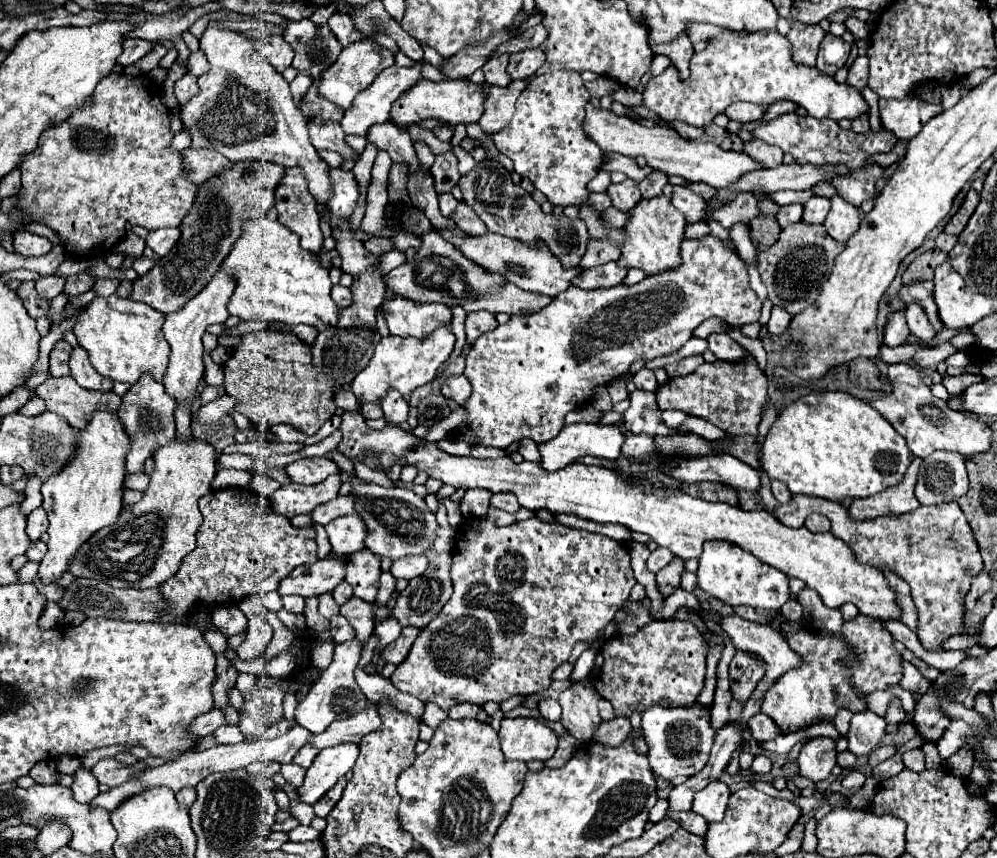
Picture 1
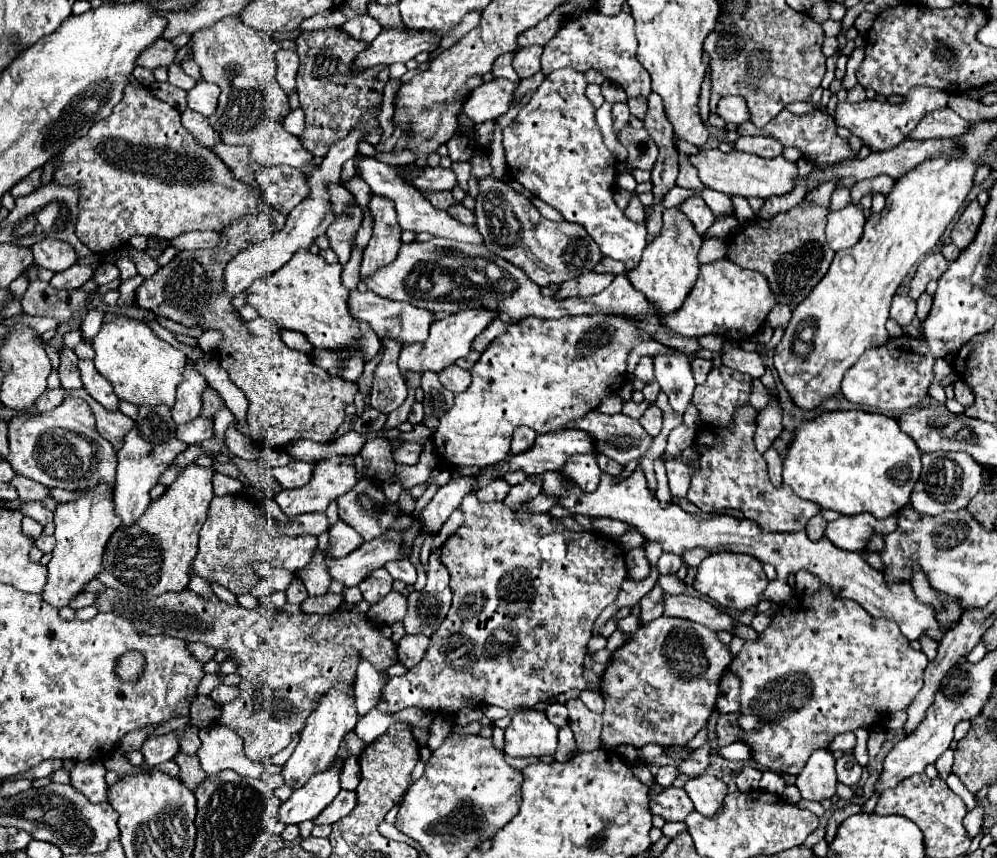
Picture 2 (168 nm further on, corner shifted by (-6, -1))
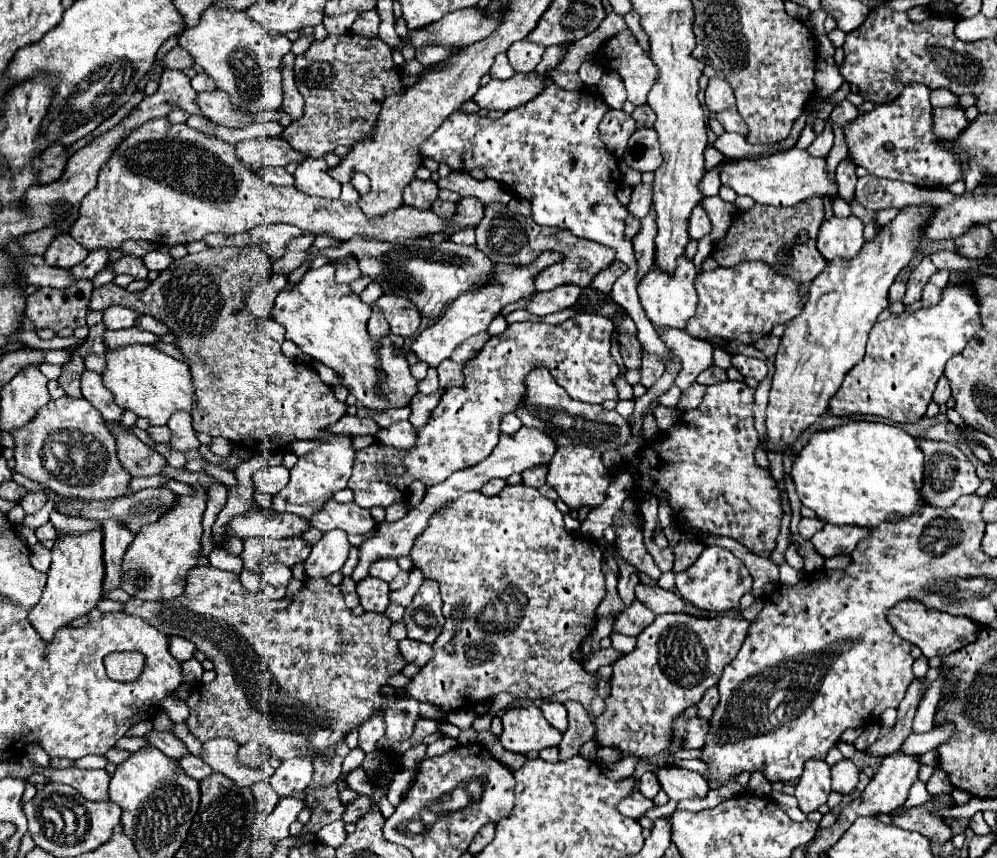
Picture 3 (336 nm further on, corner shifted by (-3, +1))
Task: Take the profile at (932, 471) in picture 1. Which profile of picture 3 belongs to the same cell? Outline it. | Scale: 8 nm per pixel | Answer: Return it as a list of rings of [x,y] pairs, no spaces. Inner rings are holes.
[[[920,439],[920,449],[926,457],[926,469],[924,469],[924,499],[934,505],[934,507],[950,507],[960,499],[962,495],[970,495],[980,487],[980,479],[976,475],[976,467],[968,461],[968,457],[956,447],[946,441],[930,441],[930,439]]]

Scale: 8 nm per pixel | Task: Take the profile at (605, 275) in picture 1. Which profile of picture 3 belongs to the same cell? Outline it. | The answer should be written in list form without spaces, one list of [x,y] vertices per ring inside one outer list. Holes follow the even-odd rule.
[[[560,285],[560,287],[552,289],[552,291],[536,293],[528,301],[526,311],[532,313],[532,315],[538,315],[538,317],[544,317],[548,313],[556,313],[556,311],[572,307],[576,303],[576,299],[580,297],[580,293],[584,293],[584,291],[576,289],[574,285]]]

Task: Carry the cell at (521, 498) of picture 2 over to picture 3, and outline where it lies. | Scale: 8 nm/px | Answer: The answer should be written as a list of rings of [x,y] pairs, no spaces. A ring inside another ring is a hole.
[[[538,465],[538,467],[526,469],[522,473],[522,477],[524,477],[526,485],[530,485],[530,487],[542,487],[546,483],[546,473],[548,473],[548,467],[546,465]]]

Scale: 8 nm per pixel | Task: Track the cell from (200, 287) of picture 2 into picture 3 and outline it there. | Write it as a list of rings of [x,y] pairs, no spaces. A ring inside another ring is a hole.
[[[260,245],[218,247],[196,255],[186,255],[176,259],[156,281],[150,283],[148,289],[140,293],[128,293],[114,283],[94,289],[88,309],[104,311],[112,305],[122,305],[136,313],[156,317],[176,335],[176,347],[182,351],[192,371],[192,383],[198,395],[196,411],[192,413],[194,431],[212,437],[226,437],[234,443],[244,443],[246,439],[266,439],[274,447],[282,447],[298,439],[314,439],[324,427],[336,423],[346,413],[346,405],[334,397],[332,389],[320,381],[312,367],[292,363],[288,357],[284,357],[276,341],[272,341],[268,335],[260,335],[260,321],[248,313],[244,301],[248,299],[250,291],[272,273],[272,261],[266,257]],[[126,295],[132,295],[134,301],[128,301]]]

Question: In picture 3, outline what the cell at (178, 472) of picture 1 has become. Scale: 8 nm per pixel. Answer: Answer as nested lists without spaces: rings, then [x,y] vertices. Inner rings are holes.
[[[196,487],[196,493],[190,497],[180,497],[176,509],[166,513],[156,525],[146,525],[144,533],[132,541],[128,553],[124,555],[124,581],[122,589],[130,597],[144,601],[170,601],[180,597],[186,587],[186,575],[192,567],[198,565],[200,557],[200,539],[202,539],[202,515],[206,509],[206,491]]]

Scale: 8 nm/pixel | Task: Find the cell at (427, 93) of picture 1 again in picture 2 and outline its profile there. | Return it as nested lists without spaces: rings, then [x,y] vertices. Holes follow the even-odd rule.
[[[493,79],[489,83],[481,83],[473,89],[463,101],[463,115],[467,115],[473,123],[495,121],[509,109],[511,93],[517,83],[507,79]]]

